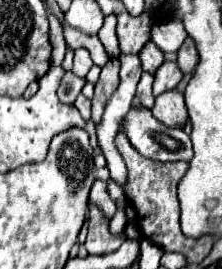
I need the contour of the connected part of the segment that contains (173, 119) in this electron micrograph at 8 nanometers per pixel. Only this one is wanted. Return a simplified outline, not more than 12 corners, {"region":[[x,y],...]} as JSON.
{"region":[[177,90],[155,98],[151,112],[169,128],[187,122],[185,100]]}

